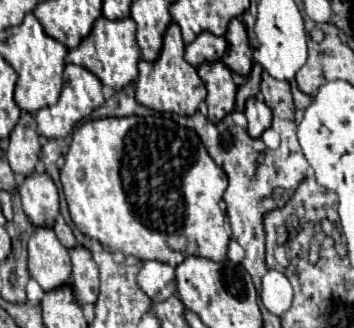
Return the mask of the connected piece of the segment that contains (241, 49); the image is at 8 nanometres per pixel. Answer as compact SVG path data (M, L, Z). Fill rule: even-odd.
M234 18L230 22L228 32L226 32L226 40L228 40L228 50L222 56L222 62L232 72L236 72L240 76L248 76L250 68L252 68L252 48L250 48L246 28L240 18Z

